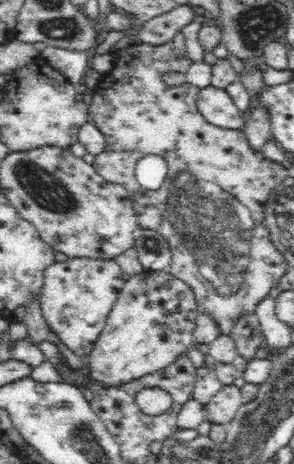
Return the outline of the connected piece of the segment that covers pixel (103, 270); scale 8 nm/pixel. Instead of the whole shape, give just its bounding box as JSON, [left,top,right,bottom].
[39,257,124,359]

